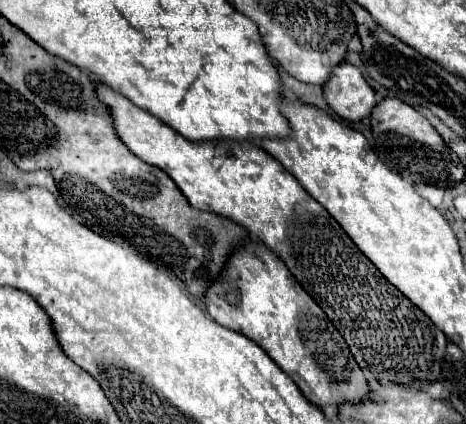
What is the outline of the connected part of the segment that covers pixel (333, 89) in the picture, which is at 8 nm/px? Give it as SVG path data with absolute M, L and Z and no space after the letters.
M346 61L332 71L332 79L324 85L324 97L342 119L352 123L370 117L378 103L374 89L362 73Z

